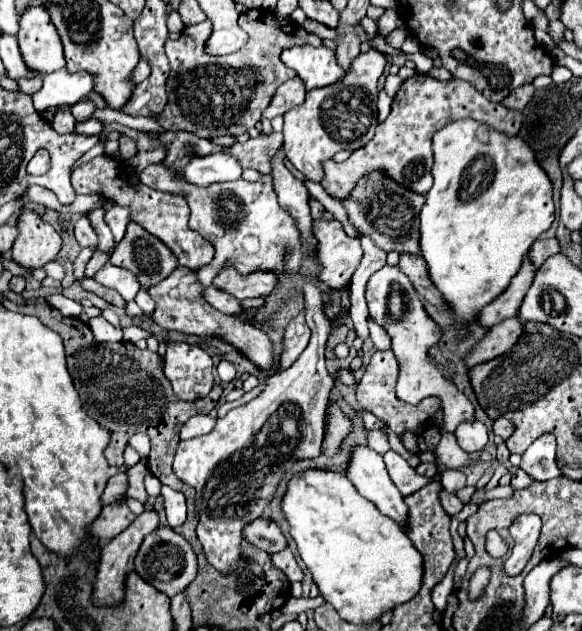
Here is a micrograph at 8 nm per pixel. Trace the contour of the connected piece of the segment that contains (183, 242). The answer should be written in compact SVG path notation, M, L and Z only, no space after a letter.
M100 155L100 157L94 157L92 161L76 167L72 173L72 185L78 195L96 193L108 201L114 201L120 207L128 207L130 219L136 221L138 225L142 225L148 233L156 235L168 249L172 249L172 253L178 257L180 265L184 265L188 269L198 269L212 261L212 257L214 257L212 243L188 227L190 209L188 209L184 197L172 195L172 193L162 193L162 191L150 189L142 183L130 181L122 163L116 161L114 157Z

